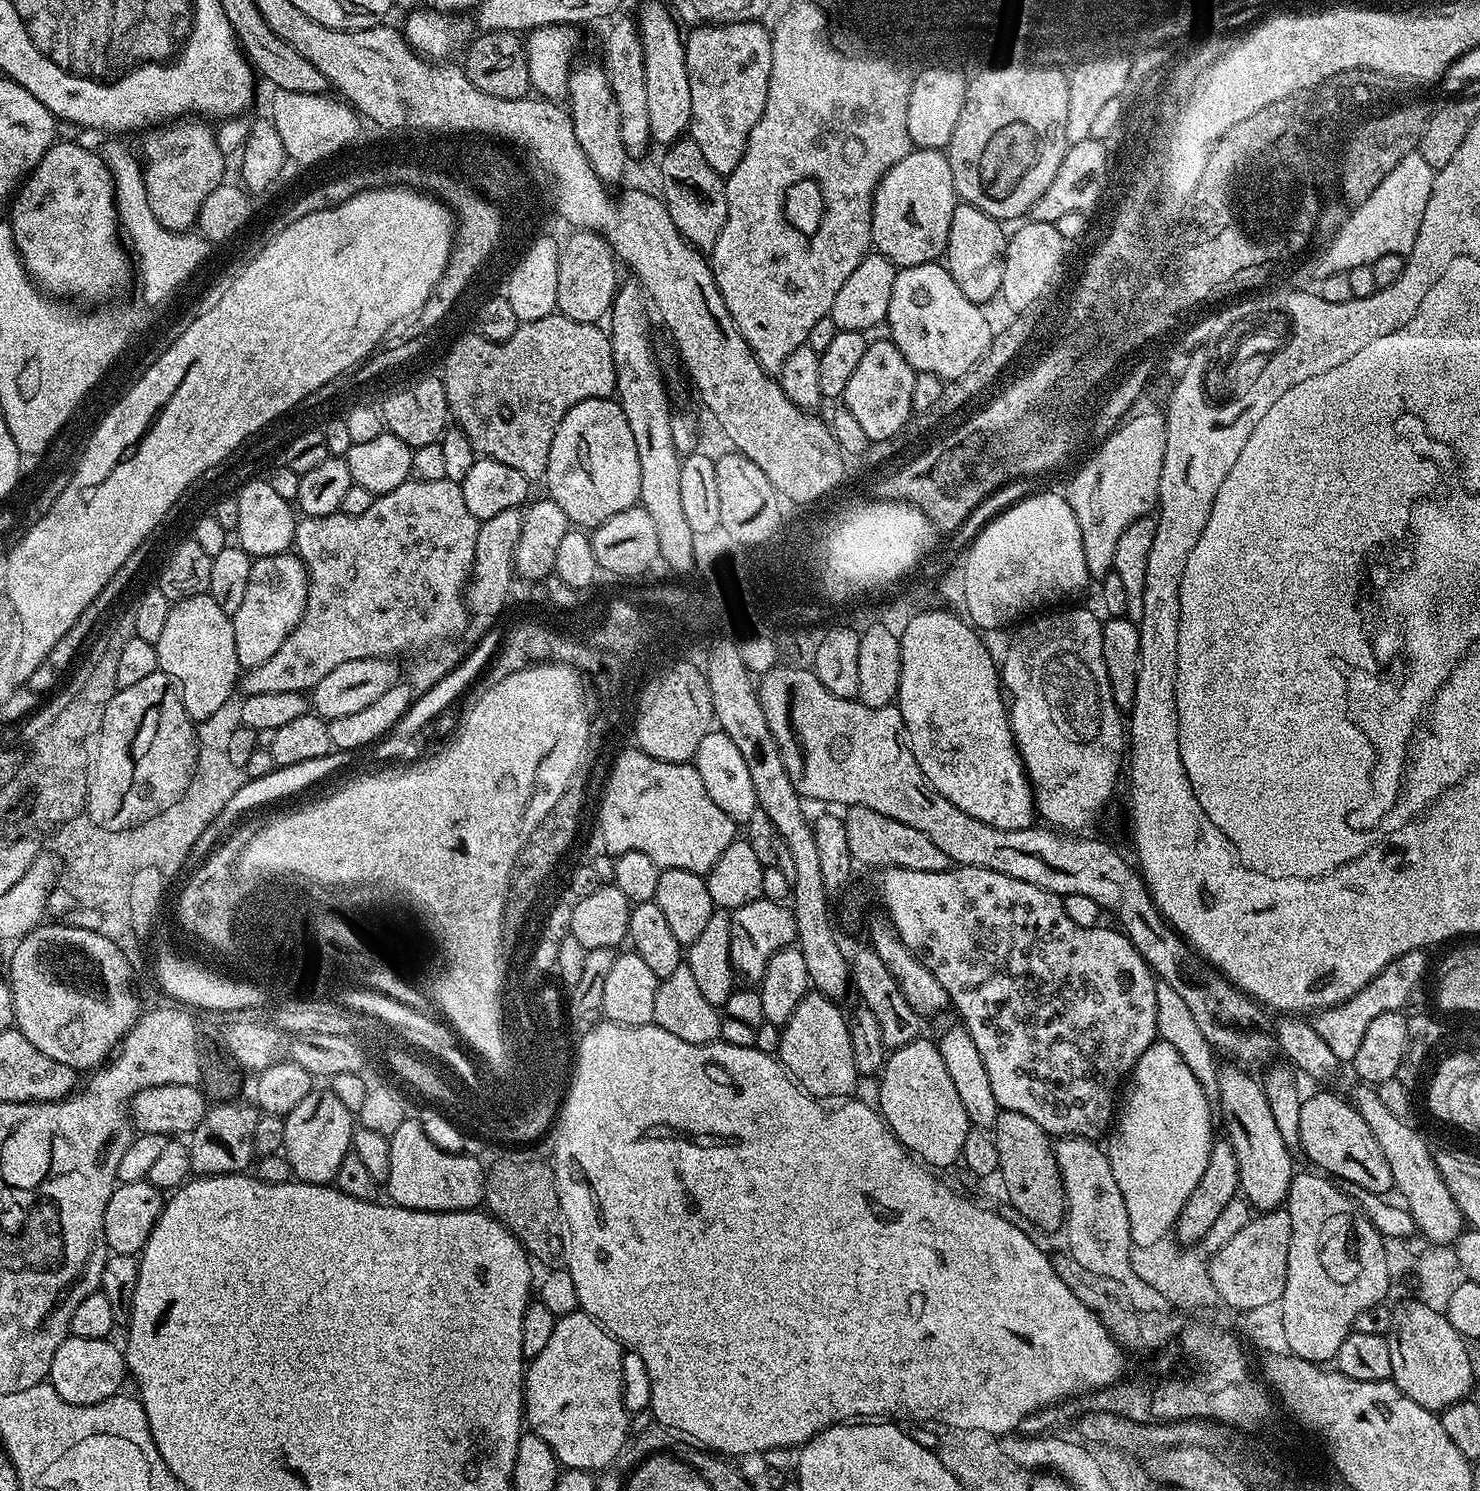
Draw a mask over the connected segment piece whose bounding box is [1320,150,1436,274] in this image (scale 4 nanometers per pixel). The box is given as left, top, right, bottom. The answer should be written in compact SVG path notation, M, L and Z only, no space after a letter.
M1419 151L1408 154L1394 167L1394 170L1387 174L1382 182L1375 186L1373 193L1365 201L1355 205L1343 217L1342 223L1335 229L1336 237L1332 245L1324 252L1320 260L1320 272L1349 272L1354 266L1372 264L1382 254L1398 254L1407 257L1414 246L1414 238L1418 238L1418 226L1422 226L1422 214L1426 214L1426 202L1430 202L1432 187L1436 181L1436 172L1426 162L1426 158L1420 156Z

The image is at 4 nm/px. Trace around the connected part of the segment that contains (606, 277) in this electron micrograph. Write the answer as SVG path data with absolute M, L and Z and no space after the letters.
M576 230L568 241L563 241L558 262L558 302L559 315L574 318L574 322L594 324L611 313L612 299L616 296L616 264L618 257L599 232Z

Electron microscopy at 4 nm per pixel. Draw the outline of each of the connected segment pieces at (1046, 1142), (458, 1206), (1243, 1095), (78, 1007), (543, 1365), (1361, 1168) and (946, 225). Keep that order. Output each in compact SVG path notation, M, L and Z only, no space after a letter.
M1004 1109L996 1116L992 1133L998 1147L999 1170L1006 1183L1007 1203L1024 1219L1044 1230L1061 1227L1066 1218L1064 1187L1051 1137L1026 1114Z
M410 1118L388 1137L390 1142L390 1174L386 1185L389 1201L410 1210L427 1212L471 1212L481 1207L484 1198L485 1165L479 1164L475 1155L462 1152L447 1152L440 1149L426 1136L426 1131L416 1118Z
M1235 1063L1225 1065L1218 1071L1216 1096L1220 1100L1220 1112L1224 1115L1224 1128L1228 1131L1225 1132L1226 1139L1234 1150L1234 1158L1238 1158L1240 1192L1257 1213L1272 1212L1288 1199L1294 1161L1286 1150L1286 1142L1282 1142L1274 1114L1270 1114L1270 1102L1266 1102L1263 1083L1248 1073L1251 1071Z
M42 922L15 941L12 957L8 960L6 979L12 986L14 998L15 1027L46 1058L62 1062L77 1070L95 1070L119 1048L131 1028L140 1020L142 1007L132 985L130 956L124 953L96 928L79 928L68 922Z
M577 1310L559 1317L545 1348L527 1361L524 1374L524 1414L531 1435L542 1438L565 1469L599 1473L630 1439L628 1412L624 1409L625 1349L593 1316Z
M1316 1092L1309 1100L1307 1097L1301 1103L1298 1126L1300 1127L1300 1141L1304 1147L1304 1155L1309 1161L1312 1159L1317 1164L1313 1165L1321 1173L1327 1174L1345 1185L1362 1186L1362 1190L1381 1194L1388 1194L1388 1191L1390 1193L1393 1191L1390 1162L1386 1162L1381 1148L1378 1147L1378 1138L1374 1138L1374 1134L1370 1134L1370 1126L1366 1126L1366 1118L1362 1118L1362 1114L1354 1103L1347 1099L1344 1101L1342 1097L1335 1096L1332 1092Z
M916 148L908 152L902 162L890 166L876 187L876 197L872 200L872 242L875 251L885 256L897 269L939 261L948 247L950 222L957 203L954 174L950 174L947 155L938 148Z

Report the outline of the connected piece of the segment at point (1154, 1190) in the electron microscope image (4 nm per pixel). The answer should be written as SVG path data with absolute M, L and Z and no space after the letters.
M1157 1040L1151 1044L1136 1060L1135 1067L1132 1068L1127 1080L1125 1081L1118 1109L1116 1112L1116 1119L1114 1122L1114 1132L1116 1128L1116 1142L1112 1145L1107 1145L1106 1151L1108 1154L1108 1161L1110 1162L1111 1170L1113 1171L1114 1180L1118 1184L1118 1188L1122 1192L1123 1201L1126 1204L1127 1217L1130 1220L1131 1240L1135 1247L1150 1246L1155 1244L1158 1240L1167 1237L1175 1225L1178 1214L1181 1213L1181 1208L1186 1204L1186 1199L1190 1198L1191 1191L1198 1186L1198 1181L1202 1178L1203 1171L1206 1170L1207 1159L1210 1156L1210 1150L1214 1143L1214 1135L1212 1136L1212 1112L1210 1110L1210 1098L1205 1094L1204 1088L1198 1082L1194 1074L1191 1073L1190 1068L1186 1066L1185 1060L1174 1046L1170 1046L1161 1040Z

